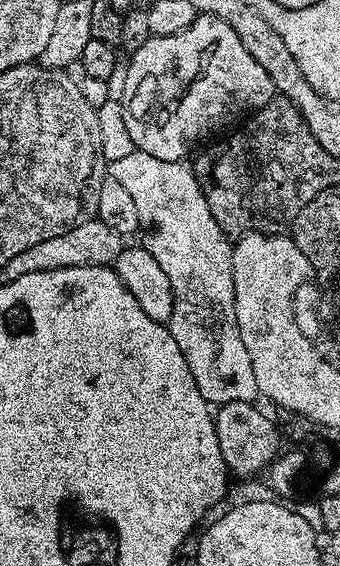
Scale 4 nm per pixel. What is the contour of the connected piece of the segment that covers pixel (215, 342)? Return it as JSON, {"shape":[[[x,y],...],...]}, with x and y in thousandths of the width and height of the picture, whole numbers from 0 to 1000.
{"shape":[[[400,265],[368,279],[318,288],[315,309],[356,322],[371,341],[391,346],[412,405],[424,412],[432,408],[426,436],[471,466],[474,477],[485,477],[497,505],[509,505],[509,555],[497,578],[509,597],[521,597],[521,611],[532,611],[544,625],[544,640],[556,640],[556,654],[568,654],[579,689],[591,689],[621,717],[674,710],[741,712],[762,700],[762,684],[756,668],[744,668],[744,640],[732,640],[732,618],[721,618],[721,604],[709,604],[709,583],[691,560],[679,461],[685,431],[671,412],[626,385],[615,357],[574,313],[571,295],[538,283],[476,283]]]}

